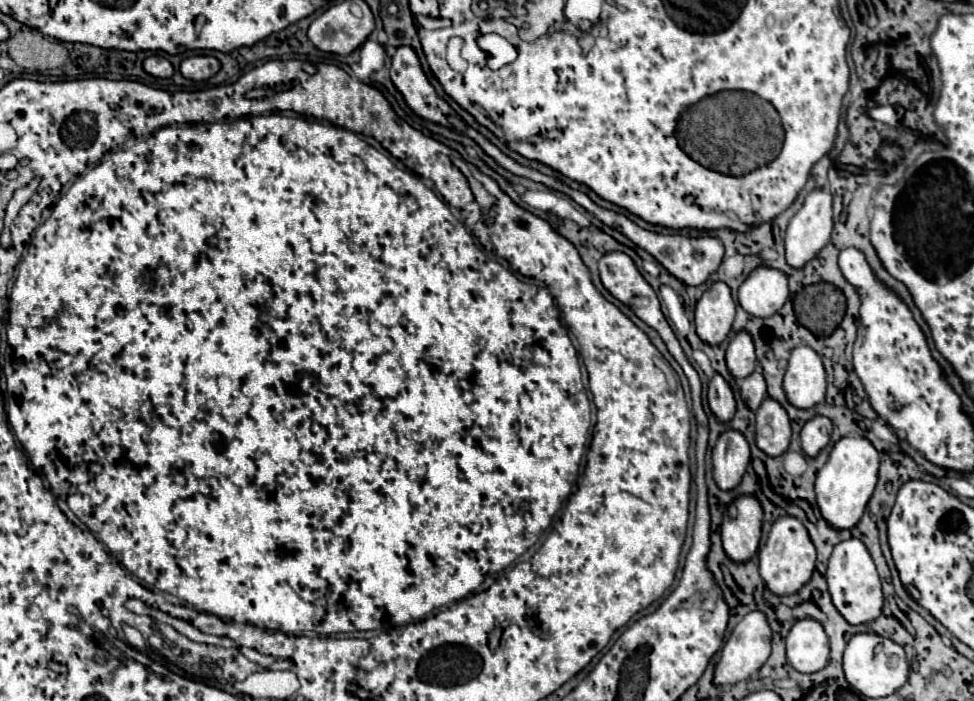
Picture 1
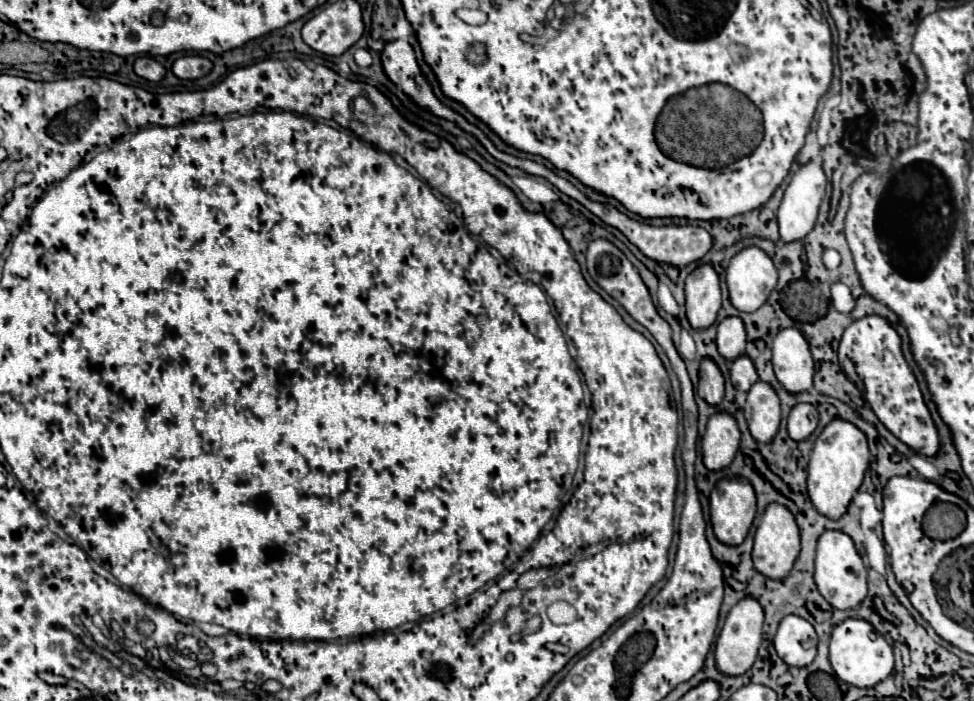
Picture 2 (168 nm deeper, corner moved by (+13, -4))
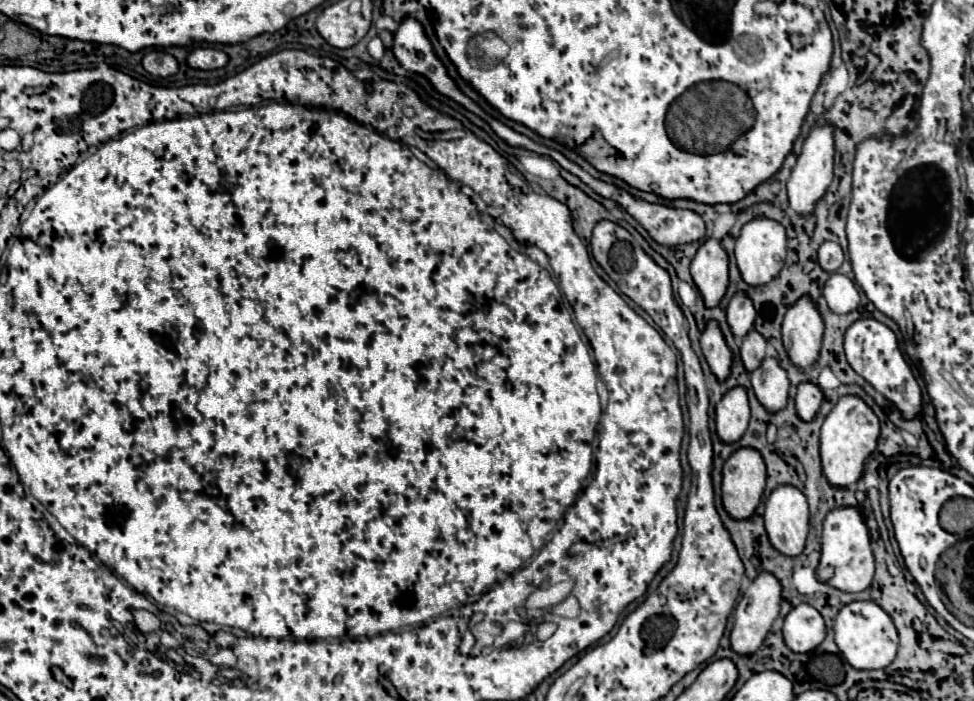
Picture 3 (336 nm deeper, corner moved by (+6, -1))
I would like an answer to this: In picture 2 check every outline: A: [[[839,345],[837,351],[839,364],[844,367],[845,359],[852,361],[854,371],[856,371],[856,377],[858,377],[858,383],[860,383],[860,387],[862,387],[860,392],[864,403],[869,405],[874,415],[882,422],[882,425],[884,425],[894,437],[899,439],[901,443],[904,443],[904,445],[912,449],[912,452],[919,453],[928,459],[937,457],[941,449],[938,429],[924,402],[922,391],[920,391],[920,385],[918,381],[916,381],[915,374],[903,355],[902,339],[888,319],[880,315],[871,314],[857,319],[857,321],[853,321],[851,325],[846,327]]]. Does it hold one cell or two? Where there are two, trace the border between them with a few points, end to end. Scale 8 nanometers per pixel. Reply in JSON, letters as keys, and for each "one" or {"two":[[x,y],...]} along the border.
{"A":"one"}

